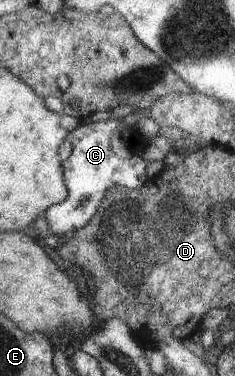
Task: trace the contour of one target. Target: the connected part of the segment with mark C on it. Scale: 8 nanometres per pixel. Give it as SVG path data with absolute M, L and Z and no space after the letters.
M109 118L93 123L81 120L66 139L72 145L71 155L62 163L68 197L45 211L50 234L57 236L86 227L95 216L100 202L109 193L110 186L137 190L150 179L146 170L149 161L141 153L144 138L134 127L124 124L122 119Z

